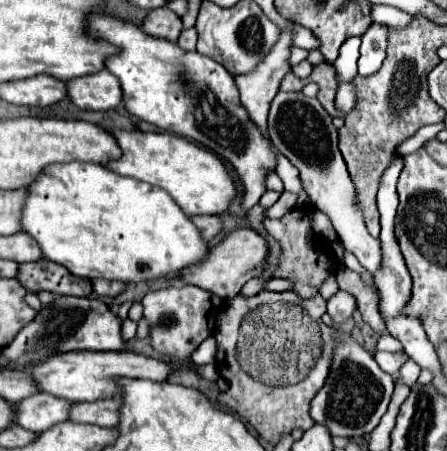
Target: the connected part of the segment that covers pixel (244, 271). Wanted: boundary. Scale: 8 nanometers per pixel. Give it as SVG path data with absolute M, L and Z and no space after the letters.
M237 228L219 246L211 248L205 260L183 270L179 274L179 278L183 278L187 284L195 284L203 290L209 290L209 292L217 294L219 298L231 300L241 292L241 288L247 280L263 274L265 264L267 264L267 254L269 254L269 244L263 236L259 236L251 228Z

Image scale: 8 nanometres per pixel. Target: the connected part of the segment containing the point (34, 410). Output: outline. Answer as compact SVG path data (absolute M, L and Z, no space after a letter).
M39 392L15 404L17 424L31 432L45 432L55 424L67 422L71 406L73 402L69 400L61 400L57 396L49 396L47 392Z

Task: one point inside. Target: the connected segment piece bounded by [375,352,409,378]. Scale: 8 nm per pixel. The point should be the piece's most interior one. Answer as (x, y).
(391, 363)

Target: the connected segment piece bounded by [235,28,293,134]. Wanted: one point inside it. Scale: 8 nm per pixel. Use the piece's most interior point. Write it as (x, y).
(258, 88)

